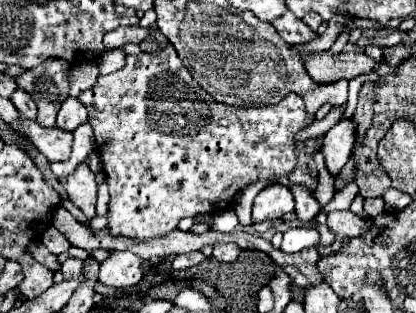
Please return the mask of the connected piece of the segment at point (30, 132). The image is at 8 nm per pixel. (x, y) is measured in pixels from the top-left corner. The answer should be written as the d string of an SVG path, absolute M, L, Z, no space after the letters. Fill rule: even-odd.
M22 120L16 130L22 130L30 142L36 144L36 148L50 160L50 162L66 162L72 152L72 132L52 128L46 130L38 126L34 120Z

